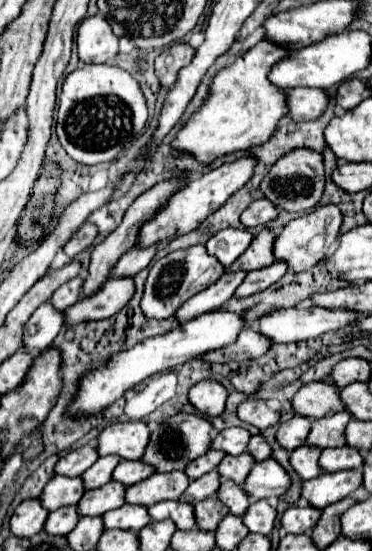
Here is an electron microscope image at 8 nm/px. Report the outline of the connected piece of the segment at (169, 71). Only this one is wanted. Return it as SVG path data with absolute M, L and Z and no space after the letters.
M176 43L162 51L160 57L156 59L156 77L160 79L160 83L164 87L172 87L178 71L192 61L194 53L196 51L188 43Z

